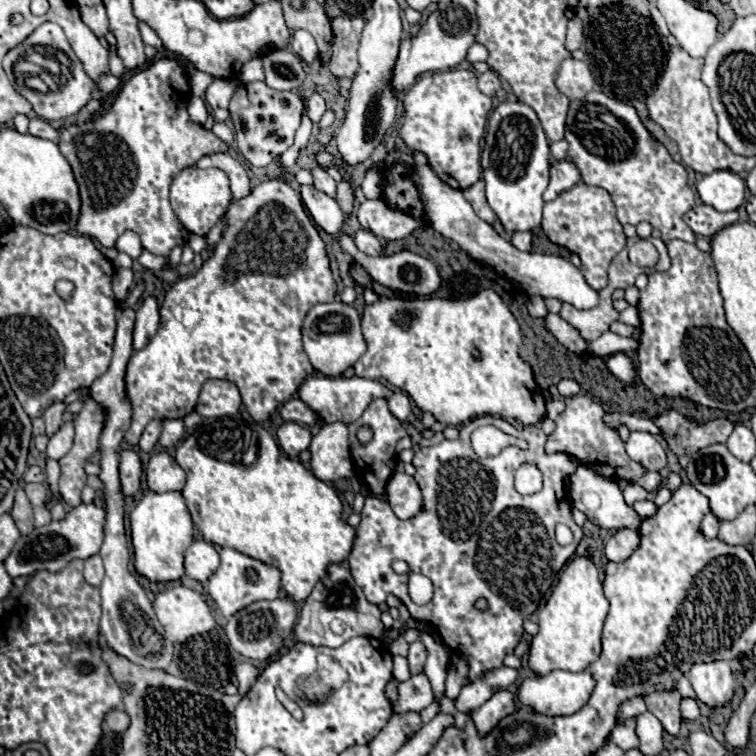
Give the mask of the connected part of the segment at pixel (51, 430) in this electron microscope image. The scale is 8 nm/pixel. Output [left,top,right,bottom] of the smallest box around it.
[44,403,66,437]

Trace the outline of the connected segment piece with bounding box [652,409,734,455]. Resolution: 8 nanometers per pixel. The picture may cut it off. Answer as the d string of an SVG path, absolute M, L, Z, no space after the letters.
M668 409L666 413L656 415L652 421L660 429L662 439L674 445L676 453L682 451L686 455L712 443L726 443L734 429L734 425L728 419L712 419L698 425L696 421L690 421L676 409Z

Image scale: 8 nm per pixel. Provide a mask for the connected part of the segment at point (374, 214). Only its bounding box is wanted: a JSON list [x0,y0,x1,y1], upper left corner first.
[357,199,424,239]

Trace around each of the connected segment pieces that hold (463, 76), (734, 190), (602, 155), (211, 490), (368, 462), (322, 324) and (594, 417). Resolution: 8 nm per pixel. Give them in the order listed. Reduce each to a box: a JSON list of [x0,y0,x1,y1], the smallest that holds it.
[[400,69,492,189],[696,171,744,211],[566,91,696,241],[174,415,356,601],[348,399,406,495],[302,299,366,377],[546,395,660,491]]

